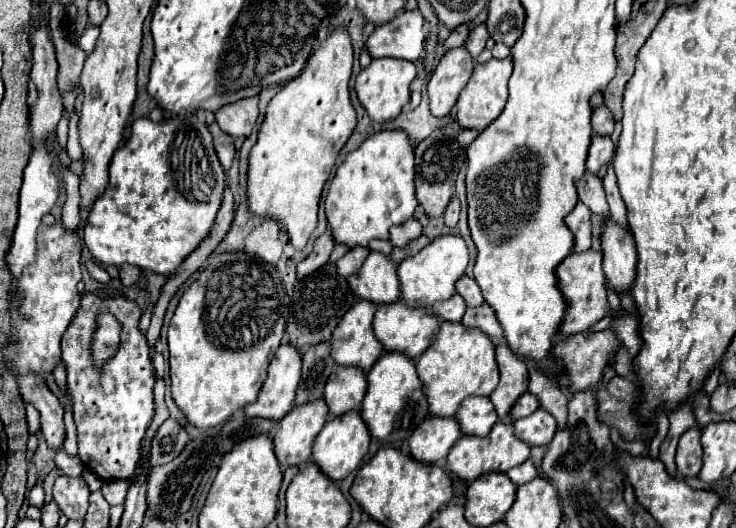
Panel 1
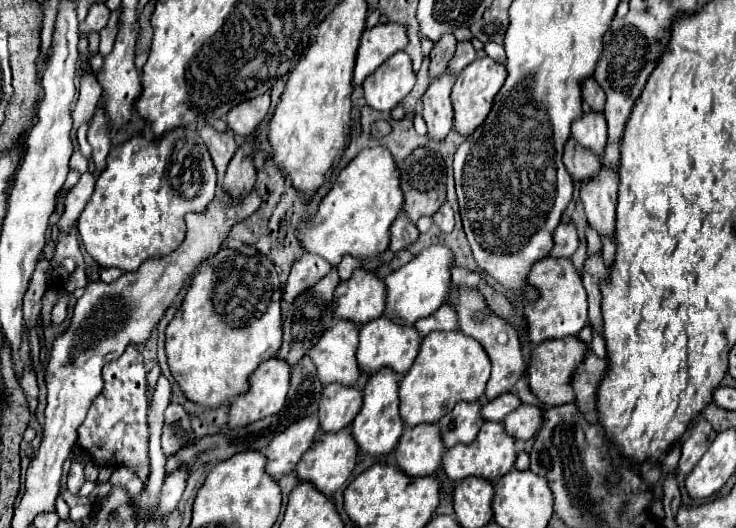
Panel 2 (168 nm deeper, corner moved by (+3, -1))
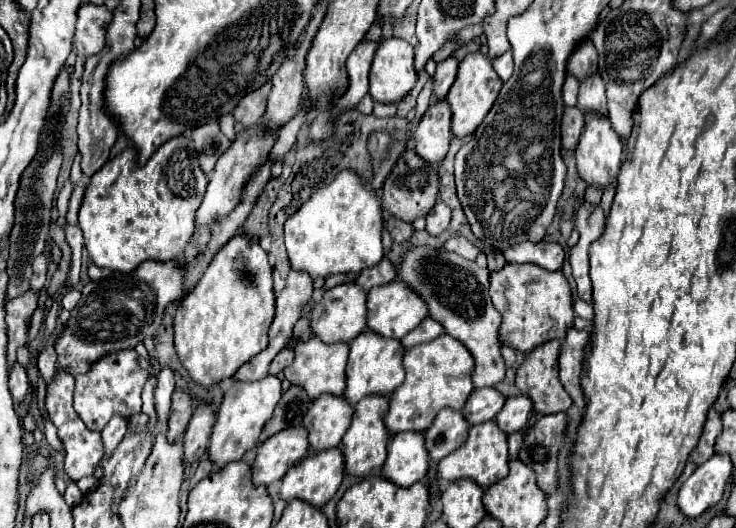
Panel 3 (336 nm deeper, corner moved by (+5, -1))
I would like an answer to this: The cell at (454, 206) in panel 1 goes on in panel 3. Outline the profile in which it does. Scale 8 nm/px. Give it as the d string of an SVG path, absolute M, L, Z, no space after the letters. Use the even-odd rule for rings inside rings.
M438 200L436 206L430 210L430 214L426 216L426 230L432 236L438 236L448 228L450 220L452 220L452 210L442 200Z

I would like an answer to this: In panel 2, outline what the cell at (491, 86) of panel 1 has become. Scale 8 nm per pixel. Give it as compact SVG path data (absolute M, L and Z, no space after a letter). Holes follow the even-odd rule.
M476 58L462 74L458 74L456 84L452 88L452 104L454 104L454 128L462 136L470 136L488 116L496 92L502 88L506 80L506 68L492 58Z

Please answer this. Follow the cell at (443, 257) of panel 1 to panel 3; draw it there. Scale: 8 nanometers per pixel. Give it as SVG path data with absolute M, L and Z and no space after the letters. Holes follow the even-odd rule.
M400 278L388 284L382 284L382 286L374 286L368 292L368 328L378 332L380 336L402 340L426 316L428 316L426 302L420 298L420 294L410 284L406 284Z

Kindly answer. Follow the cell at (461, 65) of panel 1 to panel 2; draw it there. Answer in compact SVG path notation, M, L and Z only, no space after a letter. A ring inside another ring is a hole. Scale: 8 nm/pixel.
M444 72L440 78L436 78L426 94L422 96L422 116L428 126L428 136L436 142L444 140L448 132L452 130L452 102L450 102L450 92L454 86L454 74Z

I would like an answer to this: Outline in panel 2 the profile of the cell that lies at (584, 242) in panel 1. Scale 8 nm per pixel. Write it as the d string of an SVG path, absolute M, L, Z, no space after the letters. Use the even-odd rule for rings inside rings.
M560 224L554 232L554 248L550 250L552 258L570 258L578 248L578 232L572 224Z

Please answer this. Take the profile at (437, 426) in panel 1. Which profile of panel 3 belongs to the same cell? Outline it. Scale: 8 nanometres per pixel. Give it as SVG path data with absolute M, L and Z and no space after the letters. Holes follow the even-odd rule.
M398 432L388 444L388 458L382 466L382 476L398 486L410 486L422 480L428 472L430 456L422 432Z

